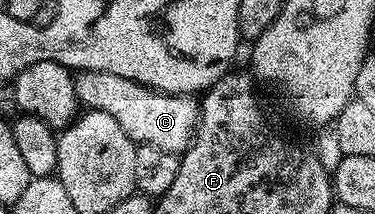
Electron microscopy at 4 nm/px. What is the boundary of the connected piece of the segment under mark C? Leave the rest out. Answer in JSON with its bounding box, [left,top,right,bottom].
[73,69,199,155]

